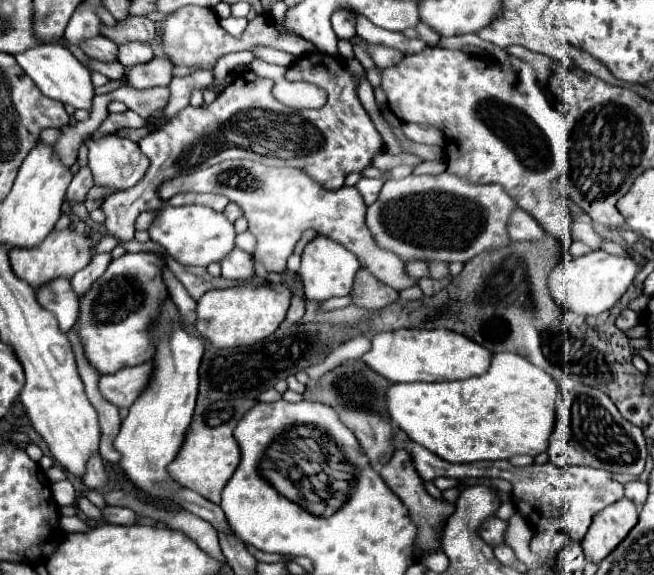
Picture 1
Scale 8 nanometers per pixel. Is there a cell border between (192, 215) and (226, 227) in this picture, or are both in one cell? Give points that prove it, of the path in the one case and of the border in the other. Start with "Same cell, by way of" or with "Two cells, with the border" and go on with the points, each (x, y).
Same cell, by way of (209, 226)

